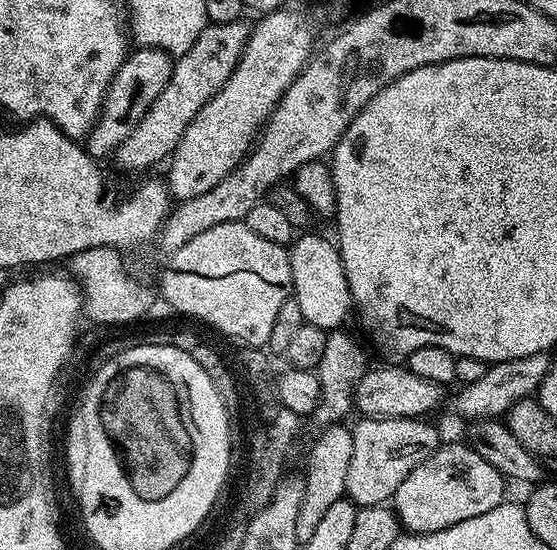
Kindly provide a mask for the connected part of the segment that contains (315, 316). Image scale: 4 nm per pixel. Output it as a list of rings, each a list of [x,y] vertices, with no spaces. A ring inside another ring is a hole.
[[[303,232],[295,236],[289,246],[292,267],[292,299],[300,303],[303,322],[327,331],[341,330],[346,316],[352,313],[348,275],[344,275],[344,263],[337,244],[318,233]],[[303,236],[303,237],[302,237]]]

